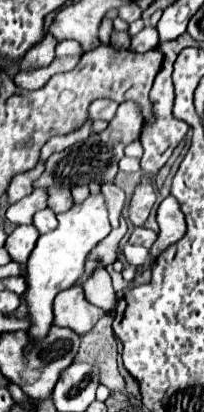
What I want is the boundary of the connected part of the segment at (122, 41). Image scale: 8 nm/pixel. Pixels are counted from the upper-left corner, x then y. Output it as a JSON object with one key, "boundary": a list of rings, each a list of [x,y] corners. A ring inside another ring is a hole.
{"boundary":[[[112,31],[110,44],[117,49],[128,49],[131,44],[131,37],[127,31],[117,32]]]}

